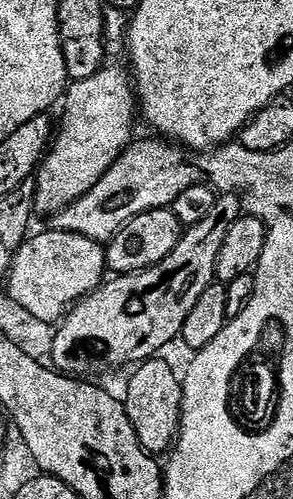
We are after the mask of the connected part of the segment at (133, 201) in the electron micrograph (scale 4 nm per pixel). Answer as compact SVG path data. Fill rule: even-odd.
M161 138L154 139L141 140L137 143L134 141L131 145L128 145L111 166L90 185L90 190L85 195L74 201L74 203L60 209L53 216L56 217L51 222L52 227L56 230L73 231L76 234L85 235L90 239L105 244L117 234L119 228L125 226L135 215L142 214L153 205L156 205L157 200L162 200L160 202L162 205L172 205L177 190L174 187L169 187L171 184L169 178L175 175L180 168L184 151L170 141Z

